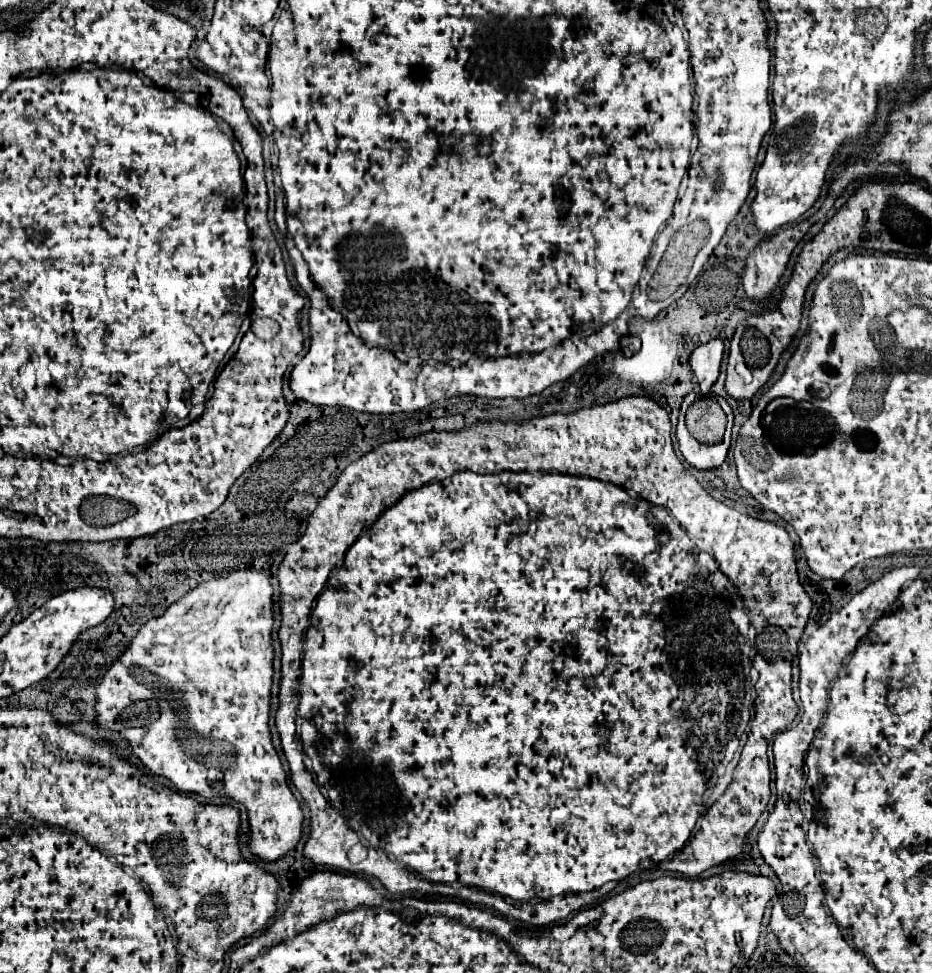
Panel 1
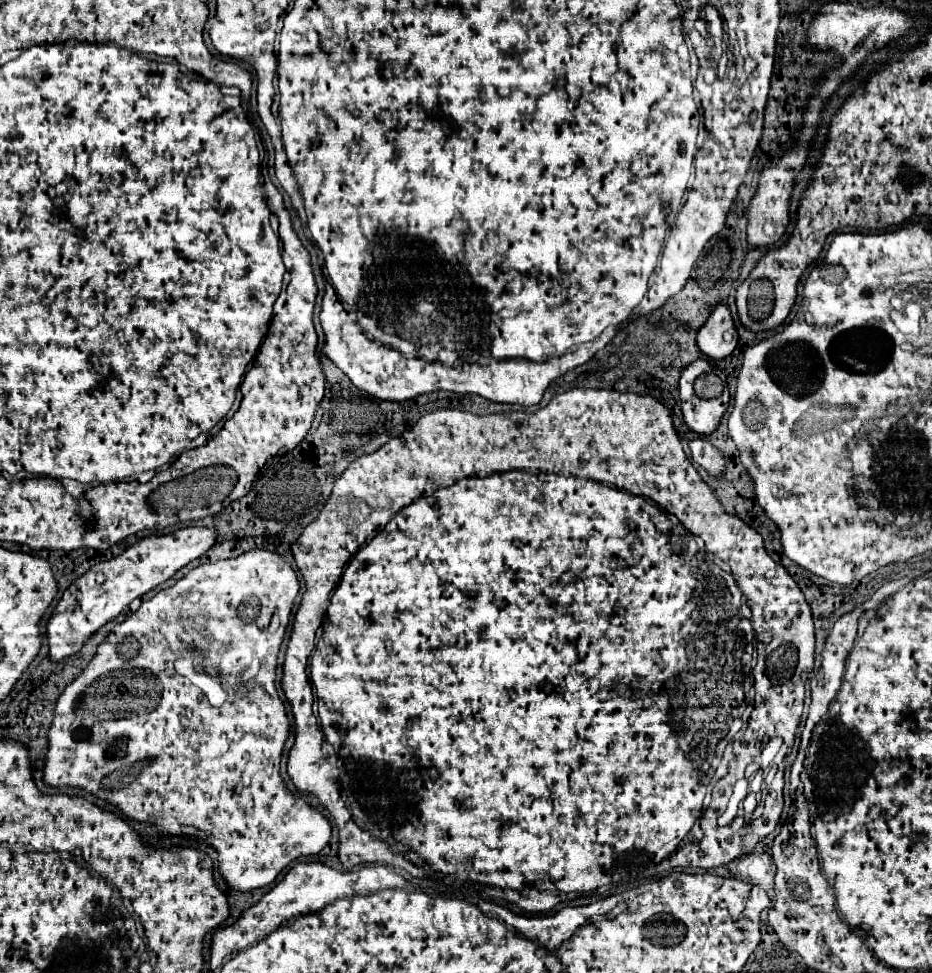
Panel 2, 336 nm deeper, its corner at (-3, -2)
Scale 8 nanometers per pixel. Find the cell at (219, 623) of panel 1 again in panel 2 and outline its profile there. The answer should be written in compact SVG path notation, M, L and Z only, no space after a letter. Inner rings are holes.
M251 549L241 553L235 559L225 559L225 561L215 561L215 563L203 563L199 567L195 567L193 571L189 571L183 579L179 579L173 587L169 589L161 589L151 601L145 601L137 613L133 613L131 617L127 617L123 623L115 625L111 629L111 633L107 635L107 639L97 647L95 657L89 661L89 665L81 671L81 675L69 683L63 693L57 699L55 705L55 717L53 723L49 727L47 739L47 753L45 753L45 767L43 767L43 781L51 787L79 787L85 789L87 793L117 805L117 809L127 815L129 819L141 821L141 823L155 823L157 825L157 835L159 837L181 837L183 831L187 827L195 827L199 833L199 837L203 835L205 843L211 845L217 855L219 855L219 873L221 877L227 881L227 885L235 891L251 891L251 889L259 889L265 885L271 885L277 875L295 859L303 857L303 855L315 855L319 853L331 837L331 823L329 819L319 813L317 809L313 809L307 801L295 797L287 785L283 783L281 775L279 775L279 761L281 761L281 753L285 747L285 741L289 737L289 729L291 723L287 719L285 713L285 705L281 697L279 697L276 686L276 665L277 654L289 623L289 615L293 609L293 599L299 593L299 579L297 573L289 567L289 563L277 553L277 551L269 551L269 549ZM255 607L255 609L249 609ZM179 640L183 643L185 652L187 647L195 647L197 657L203 655L203 669L211 675L219 675L223 681L239 681L245 683L247 679L257 679L255 689L245 697L245 699L237 699L233 697L235 687L225 687L225 691L229 693L227 701L221 707L213 707L207 701L199 703L199 687L195 687L187 677L177 675L173 663L177 657L171 650L170 643ZM254 664L260 664L258 671L254 670Z

